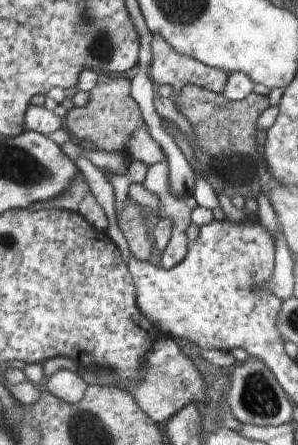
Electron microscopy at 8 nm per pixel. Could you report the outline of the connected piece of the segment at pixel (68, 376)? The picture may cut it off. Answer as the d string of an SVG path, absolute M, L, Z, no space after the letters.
M61 370L48 377L47 391L68 404L76 404L85 397L88 385L78 372Z

